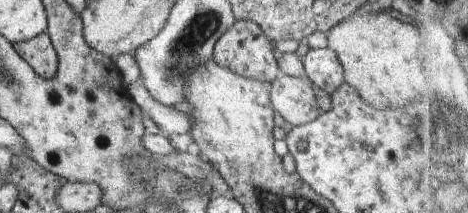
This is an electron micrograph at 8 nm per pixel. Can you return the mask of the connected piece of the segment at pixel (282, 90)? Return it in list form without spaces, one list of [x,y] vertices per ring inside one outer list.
[[[278,75],[270,82],[269,91],[275,113],[279,113],[293,127],[315,121],[322,111],[312,85],[302,77]]]

